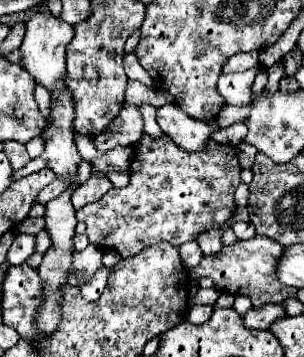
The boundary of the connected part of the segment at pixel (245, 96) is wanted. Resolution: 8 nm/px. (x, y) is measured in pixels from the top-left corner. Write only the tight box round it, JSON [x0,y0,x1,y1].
[217,65,269,105]

